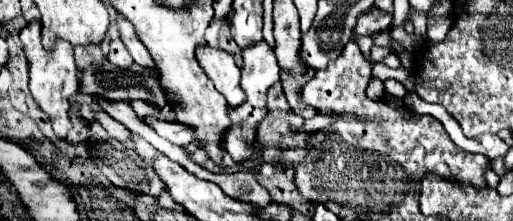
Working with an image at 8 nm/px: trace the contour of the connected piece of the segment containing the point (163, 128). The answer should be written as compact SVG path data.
M143 117L145 123L149 123L161 137L169 139L171 143L179 147L187 147L195 139L195 127L191 125L177 125L177 123L167 123L155 117Z

